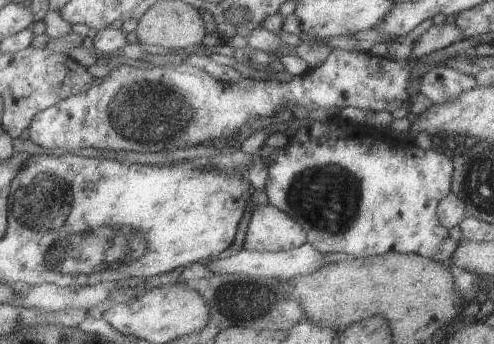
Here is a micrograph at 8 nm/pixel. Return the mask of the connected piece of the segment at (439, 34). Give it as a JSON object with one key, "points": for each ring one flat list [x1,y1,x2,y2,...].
{"points":[[454,24,431,25,427,31,417,37,412,44,411,60,418,60,426,54,447,47,453,43,462,41,464,36,461,29]]}

